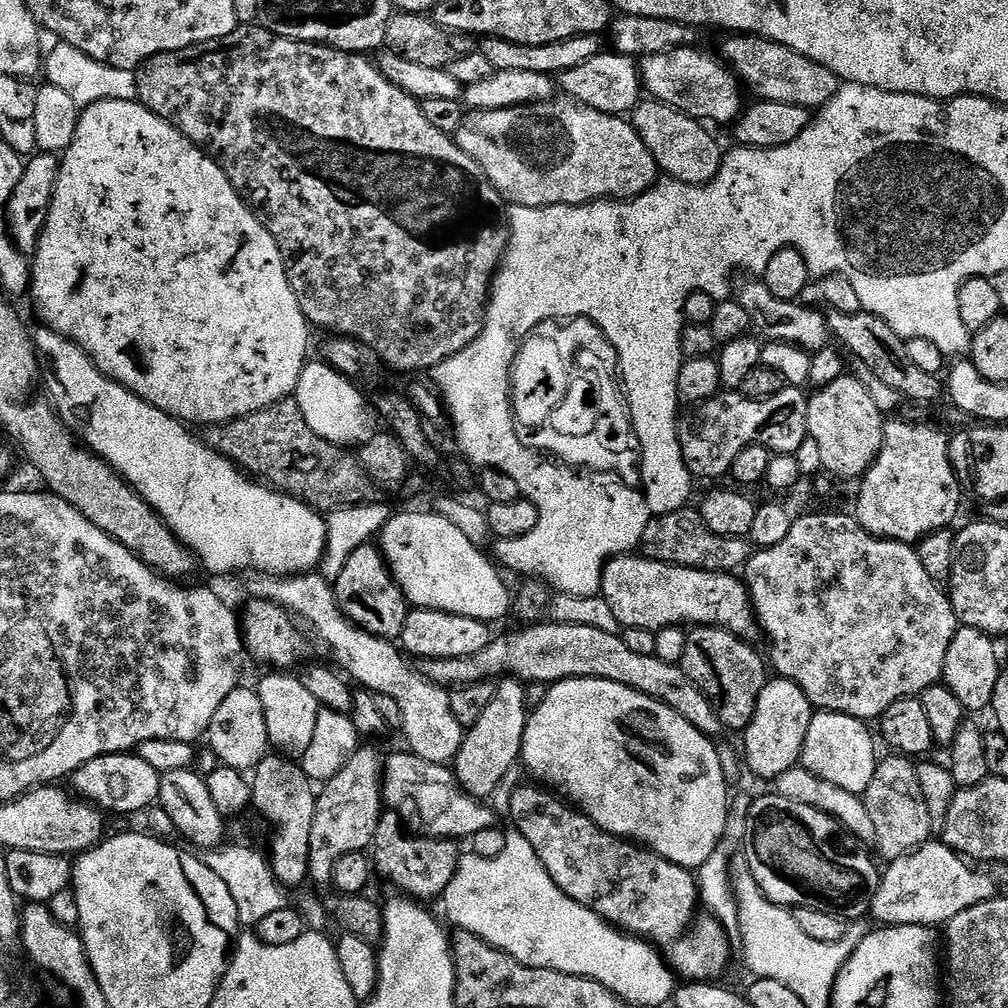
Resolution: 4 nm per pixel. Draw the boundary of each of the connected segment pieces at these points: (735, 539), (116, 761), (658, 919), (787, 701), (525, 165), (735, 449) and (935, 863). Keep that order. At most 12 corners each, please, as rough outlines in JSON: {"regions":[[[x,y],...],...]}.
{"regions":[[[692,506],[657,516],[640,548],[649,560],[732,574],[753,545],[715,532]],[[135,754],[86,762],[70,777],[79,799],[139,812],[160,799],[161,773]],[[551,791],[511,827],[558,890],[712,982],[734,949],[697,877]],[[769,679],[744,732],[749,770],[797,767],[813,713],[798,685]],[[575,102],[469,111],[457,146],[509,205],[634,200],[656,159]],[[724,390],[679,421],[693,477],[727,477],[751,444],[791,456],[808,396]],[[943,842],[883,869],[871,919],[944,926],[999,882]]]}

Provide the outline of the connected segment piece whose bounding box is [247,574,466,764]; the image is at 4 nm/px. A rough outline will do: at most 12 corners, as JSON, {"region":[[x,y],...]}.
{"region":[[256,574],[361,689],[390,694],[414,755],[455,761],[465,725],[393,641],[349,622],[316,575]]}

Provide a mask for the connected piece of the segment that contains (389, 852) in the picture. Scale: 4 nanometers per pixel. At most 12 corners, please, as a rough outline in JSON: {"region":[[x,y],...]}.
{"region":[[385,811],[372,835],[375,875],[403,895],[443,897],[457,841],[411,836]]}

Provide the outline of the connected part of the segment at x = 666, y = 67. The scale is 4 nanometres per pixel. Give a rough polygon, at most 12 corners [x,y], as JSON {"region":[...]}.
{"region":[[685,46],[639,61],[643,91],[691,120],[746,104],[723,59]]}

